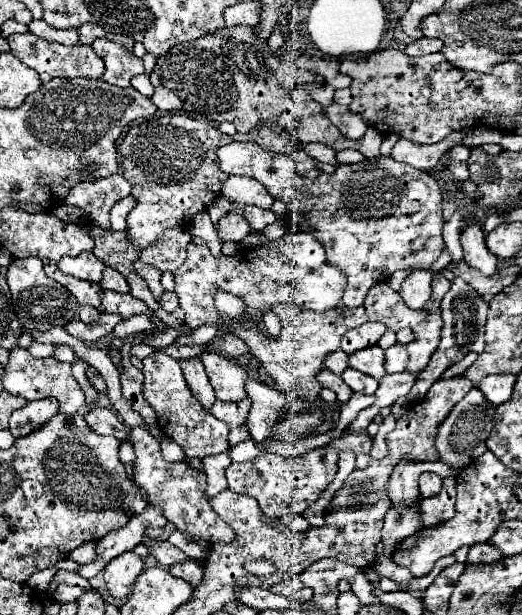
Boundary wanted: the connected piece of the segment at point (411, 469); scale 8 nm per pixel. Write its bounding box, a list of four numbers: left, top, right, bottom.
[386,461,457,503]

